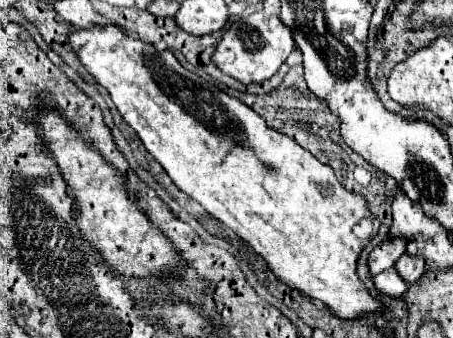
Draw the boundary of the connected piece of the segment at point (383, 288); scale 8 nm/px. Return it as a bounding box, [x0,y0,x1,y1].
[372,269,408,297]

